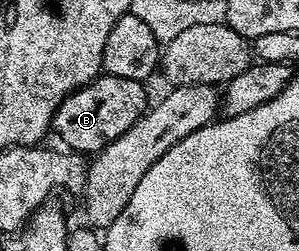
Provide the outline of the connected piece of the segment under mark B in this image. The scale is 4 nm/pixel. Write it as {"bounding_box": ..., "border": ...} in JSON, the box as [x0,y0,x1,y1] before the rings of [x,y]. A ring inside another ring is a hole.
{"bounding_box":[52,74,148,154],"border":[[[105,74],[99,75],[90,81],[85,88],[79,88],[78,91],[63,102],[56,110],[54,115],[54,123],[52,125],[56,136],[68,142],[70,152],[74,154],[97,154],[104,146],[108,146],[116,138],[120,138],[120,134],[124,134],[141,116],[146,113],[148,101],[146,101],[146,92],[143,83],[138,80],[125,80],[124,78],[116,78]]]}

